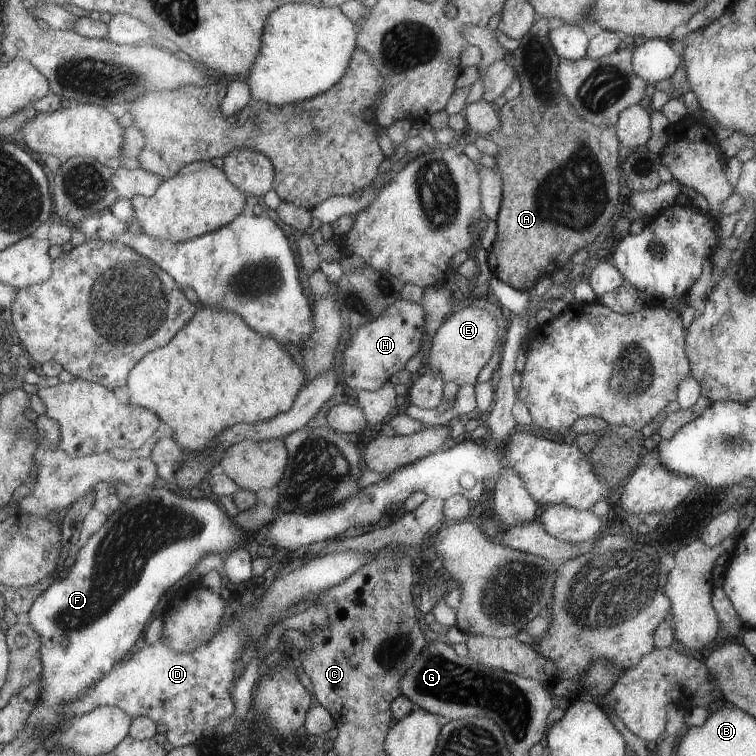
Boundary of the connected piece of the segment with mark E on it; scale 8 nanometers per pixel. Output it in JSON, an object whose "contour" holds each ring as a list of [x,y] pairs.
{"contour":[[[480,302],[460,304],[432,336],[426,366],[438,371],[444,382],[454,382],[459,387],[475,386],[477,372],[483,368],[495,348],[495,330],[495,318],[485,312]]]}

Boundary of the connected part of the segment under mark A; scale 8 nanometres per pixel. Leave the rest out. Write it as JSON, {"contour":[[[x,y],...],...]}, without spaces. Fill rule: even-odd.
{"contour":[[[536,16],[531,28],[527,30],[527,34],[524,34],[519,39],[517,48],[511,51],[510,68],[520,82],[520,93],[516,98],[506,101],[503,106],[497,109],[500,127],[497,130],[491,131],[489,134],[491,142],[494,142],[498,146],[498,154],[493,157],[496,161],[496,170],[498,170],[502,180],[502,199],[500,209],[497,213],[495,239],[491,245],[491,250],[487,252],[487,262],[491,276],[499,279],[505,285],[509,284],[514,289],[527,292],[535,282],[537,282],[539,277],[550,276],[557,269],[561,269],[562,266],[570,260],[574,252],[585,249],[590,245],[601,230],[606,227],[611,216],[615,214],[615,206],[617,206],[617,202],[619,202],[617,199],[619,192],[619,172],[617,171],[617,164],[619,164],[620,143],[616,137],[616,128],[614,125],[603,127],[585,123],[574,111],[569,101],[562,95],[556,77],[558,75],[556,68],[560,58],[549,42],[549,31],[550,29],[547,28],[547,18]]]}

